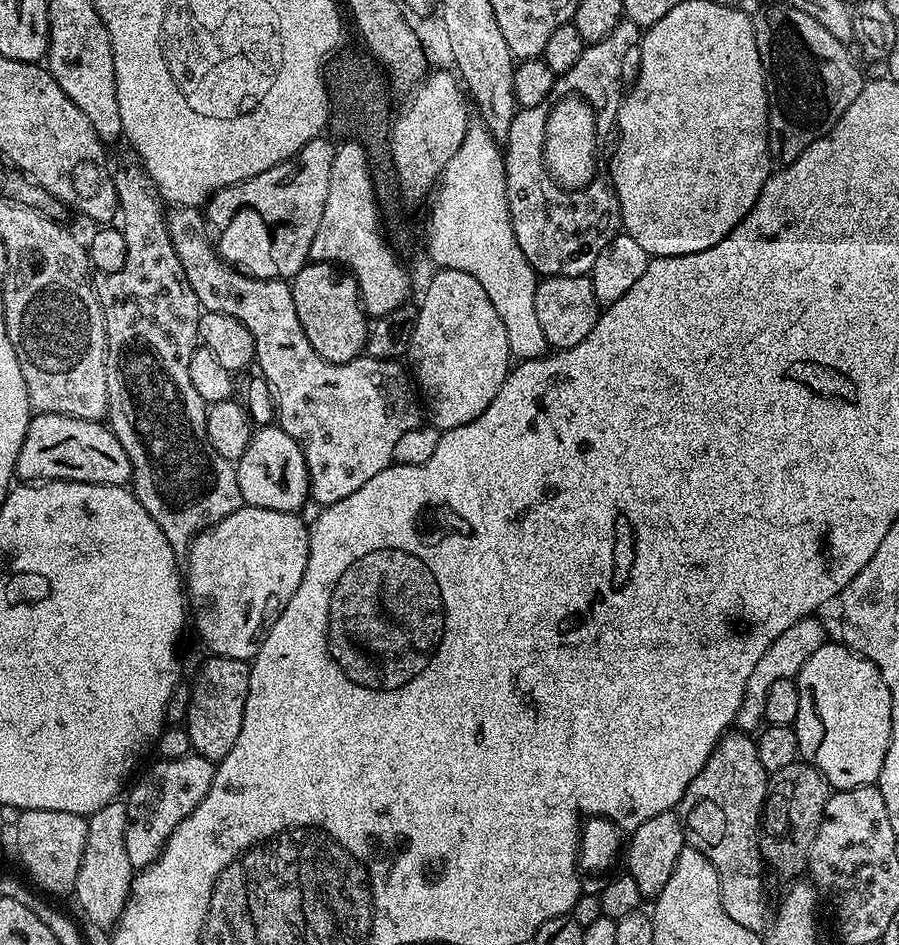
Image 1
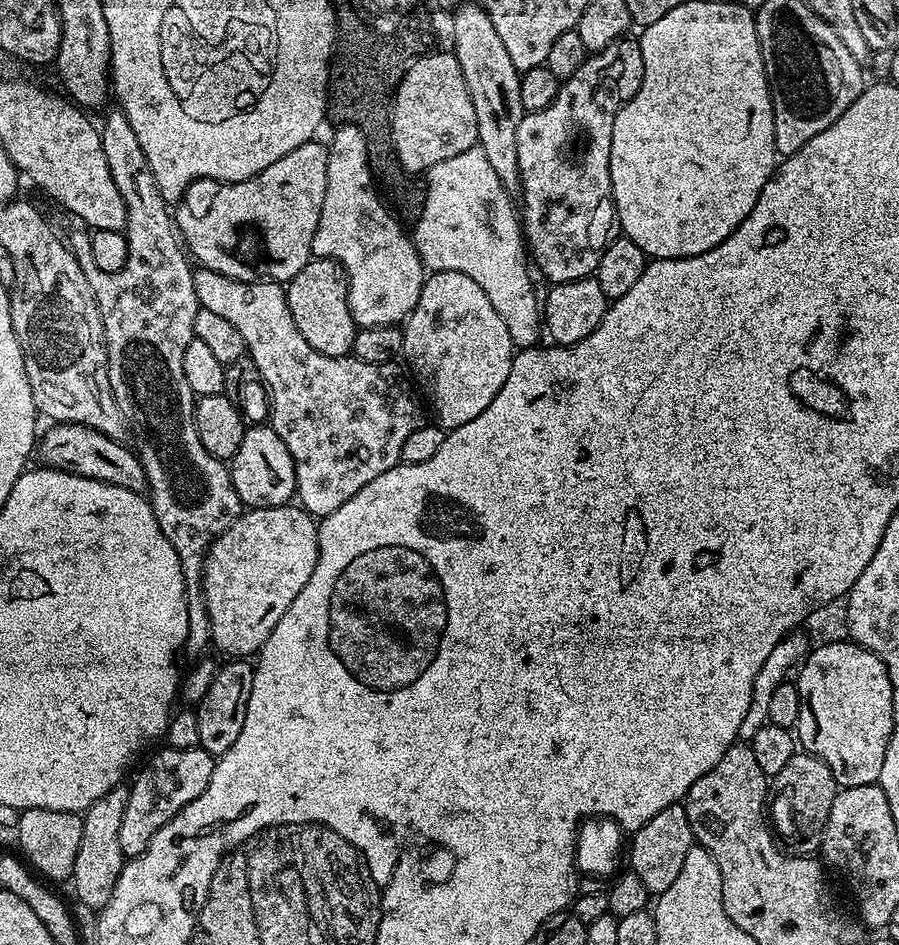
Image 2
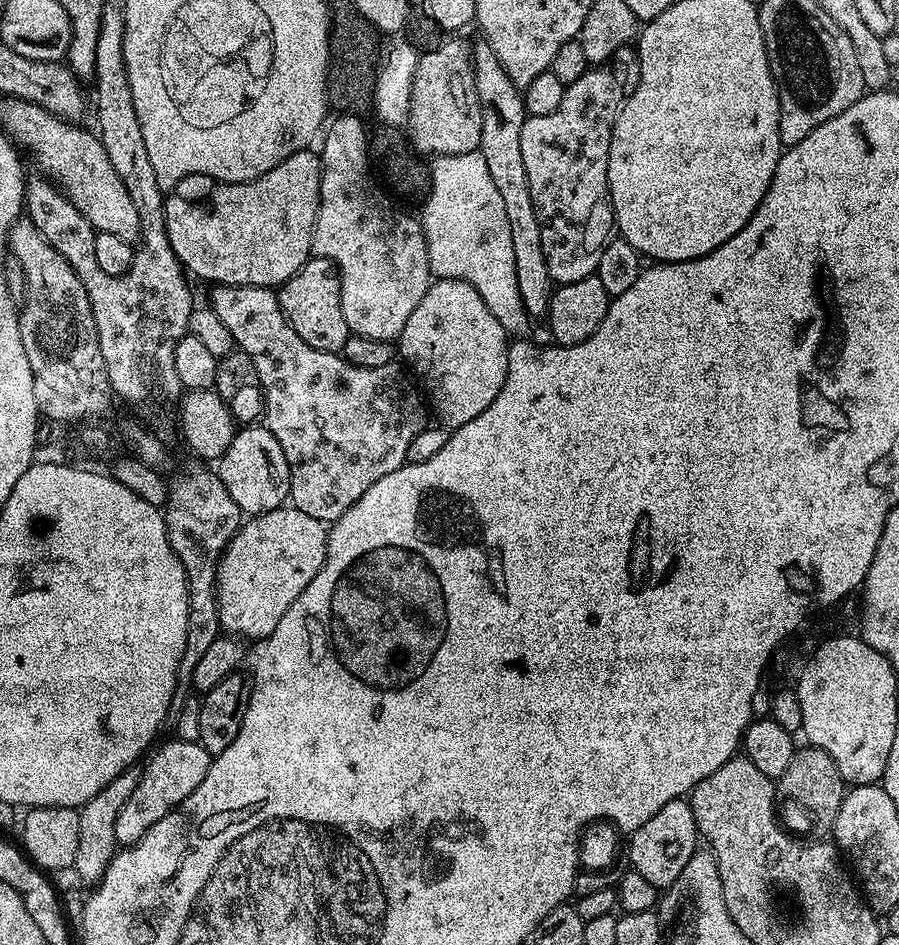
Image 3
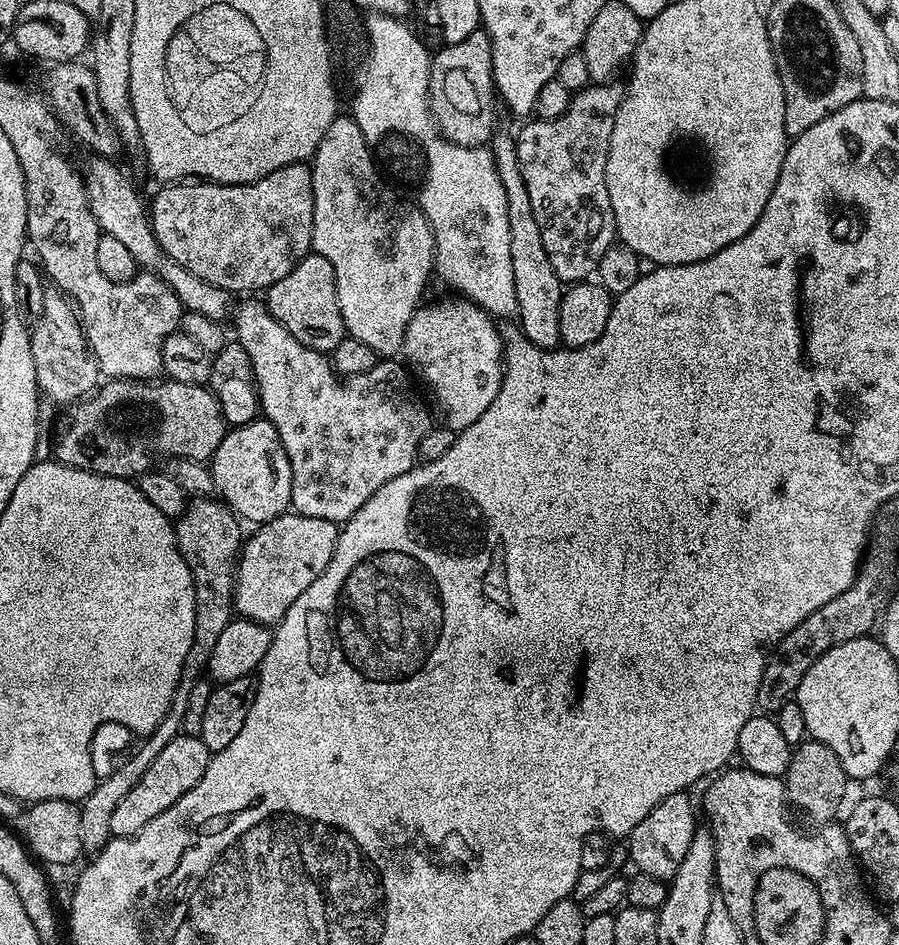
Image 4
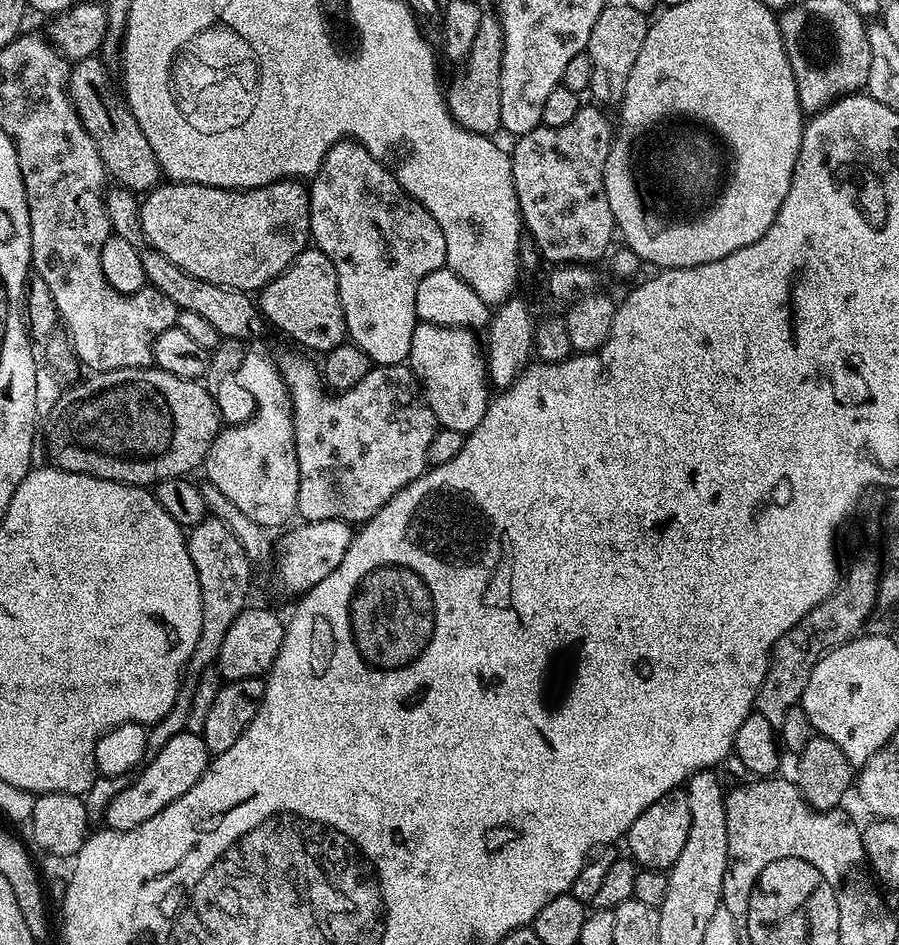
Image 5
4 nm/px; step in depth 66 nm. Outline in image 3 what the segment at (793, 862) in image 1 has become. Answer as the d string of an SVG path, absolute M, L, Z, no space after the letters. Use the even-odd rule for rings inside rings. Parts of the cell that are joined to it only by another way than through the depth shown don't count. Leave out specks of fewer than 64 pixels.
M811 746L797 747L786 774L778 778L778 792L782 799L778 804L778 816L787 831L800 838L824 838L831 833L838 818L838 810L844 801L846 785L834 766L834 758L826 750Z

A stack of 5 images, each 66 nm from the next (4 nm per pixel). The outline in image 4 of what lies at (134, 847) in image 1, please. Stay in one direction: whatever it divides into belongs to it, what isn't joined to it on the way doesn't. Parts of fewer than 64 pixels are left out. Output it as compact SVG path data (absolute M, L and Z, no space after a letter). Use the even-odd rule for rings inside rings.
M183 734L175 736L162 749L162 754L158 754L158 758L154 758L150 770L146 770L146 774L142 774L140 781L126 793L126 798L122 798L122 802L118 802L118 807L110 817L112 836L138 834L142 830L142 826L146 826L146 822L158 818L158 814L162 814L162 810L170 810L170 806L174 806L178 802L178 798L182 798L182 794L186 794L190 790L194 790L194 786L198 786L198 782L206 774L209 759L209 750L200 741L199 736Z

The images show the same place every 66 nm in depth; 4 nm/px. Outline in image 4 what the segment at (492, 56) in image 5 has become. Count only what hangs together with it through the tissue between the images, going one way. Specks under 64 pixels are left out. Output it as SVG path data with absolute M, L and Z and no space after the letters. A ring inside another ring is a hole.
M477 30L457 44L444 44L428 66L428 110L439 135L463 148L483 148L496 128L498 93L492 76L492 42L487 32Z

